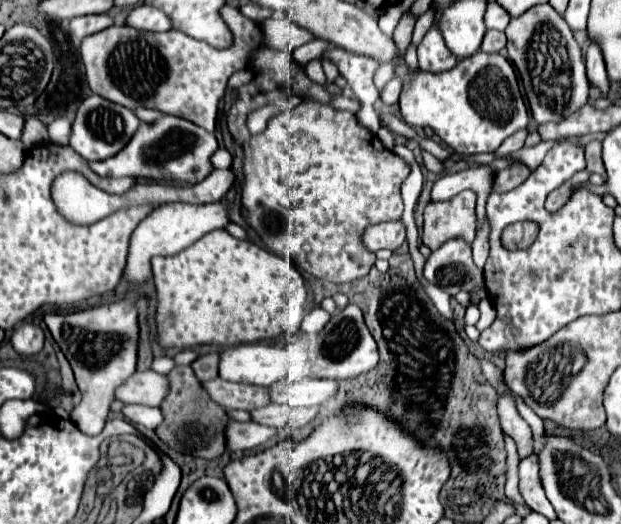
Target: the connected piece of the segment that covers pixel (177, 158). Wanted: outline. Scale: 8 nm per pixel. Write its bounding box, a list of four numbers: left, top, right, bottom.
[89,116,217,184]

